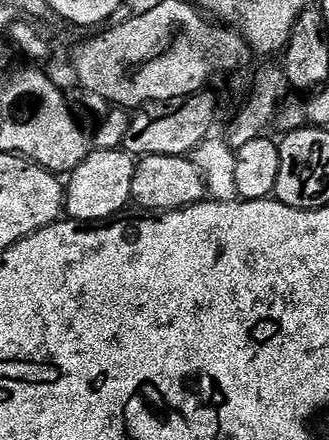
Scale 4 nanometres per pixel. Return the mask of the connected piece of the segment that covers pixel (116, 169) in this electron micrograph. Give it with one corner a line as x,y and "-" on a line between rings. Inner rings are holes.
103,148
90,151
80,166
68,177
65,188
65,212
68,219
92,222
111,220
130,207
133,195
131,182
135,182
137,160
121,148

